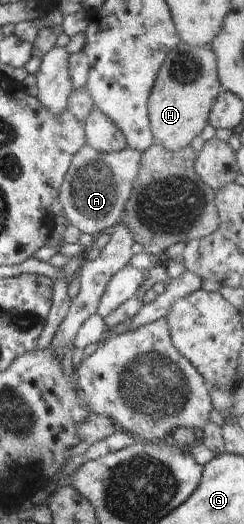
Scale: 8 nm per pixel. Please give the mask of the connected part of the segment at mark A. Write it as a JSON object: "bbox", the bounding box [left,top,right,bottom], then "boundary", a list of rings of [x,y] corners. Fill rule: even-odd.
{"bbox":[58,144,141,237],"boundary":[[[89,144],[75,153],[60,186],[58,198],[68,222],[82,233],[95,237],[110,232],[123,217],[125,204],[133,190],[133,181],[139,172],[141,155],[131,146],[103,154],[93,150]]]}

